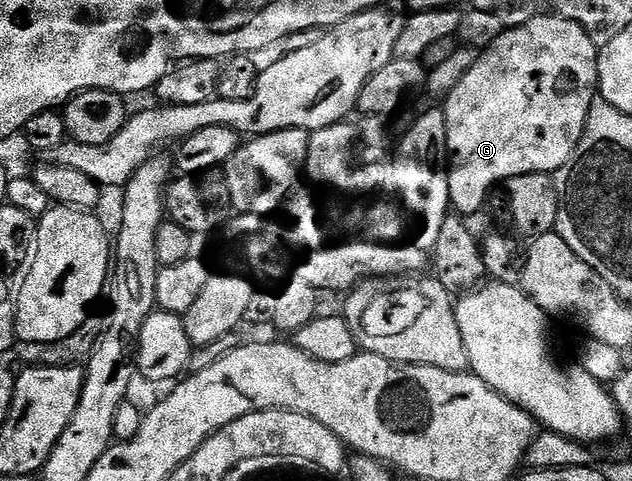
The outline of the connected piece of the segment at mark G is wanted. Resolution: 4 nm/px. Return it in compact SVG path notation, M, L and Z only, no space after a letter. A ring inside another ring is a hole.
M538 16L524 24L508 27L501 34L501 38L497 38L497 42L493 42L489 47L479 52L477 62L473 62L473 70L469 70L469 74L465 74L465 78L461 78L461 83L453 89L453 94L447 96L441 108L445 114L445 126L447 127L449 194L451 195L452 209L458 215L465 218L474 212L484 211L486 204L483 203L486 202L487 195L490 194L494 184L502 185L521 174L533 174L534 172L554 174L569 163L583 137L585 118L589 118L589 106L593 106L599 92L598 58L600 49L600 45L595 44L591 35L577 22L566 20L560 16Z

